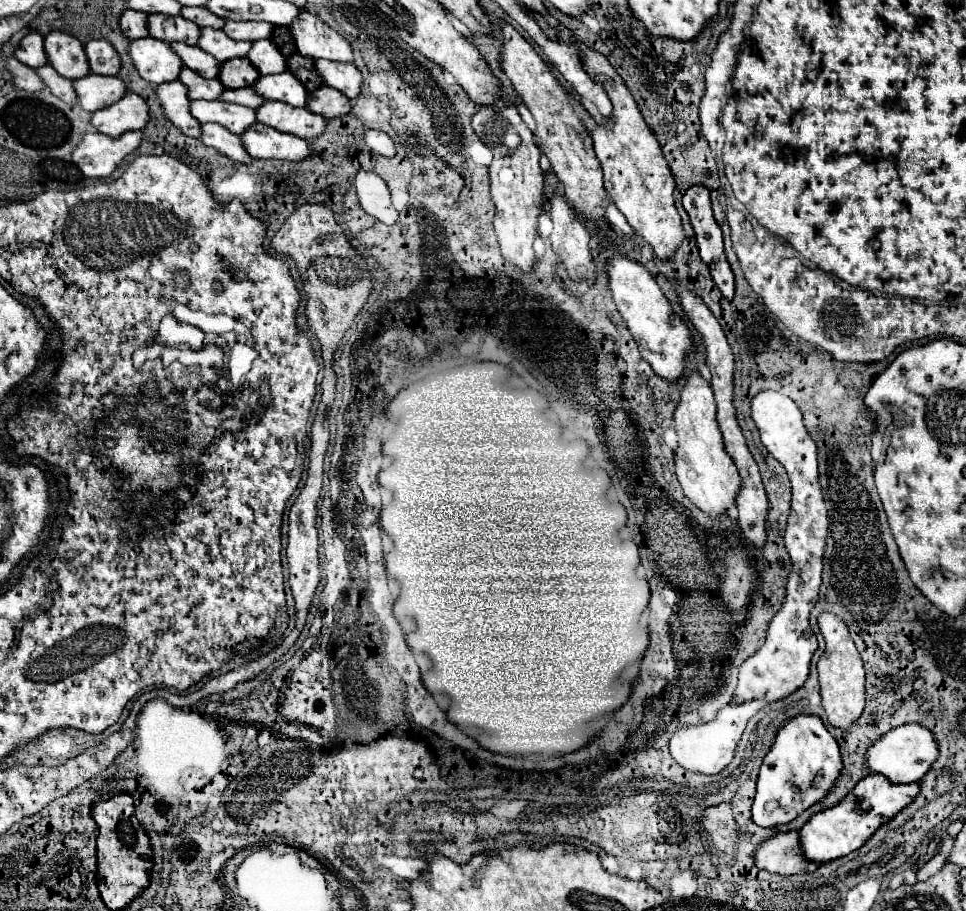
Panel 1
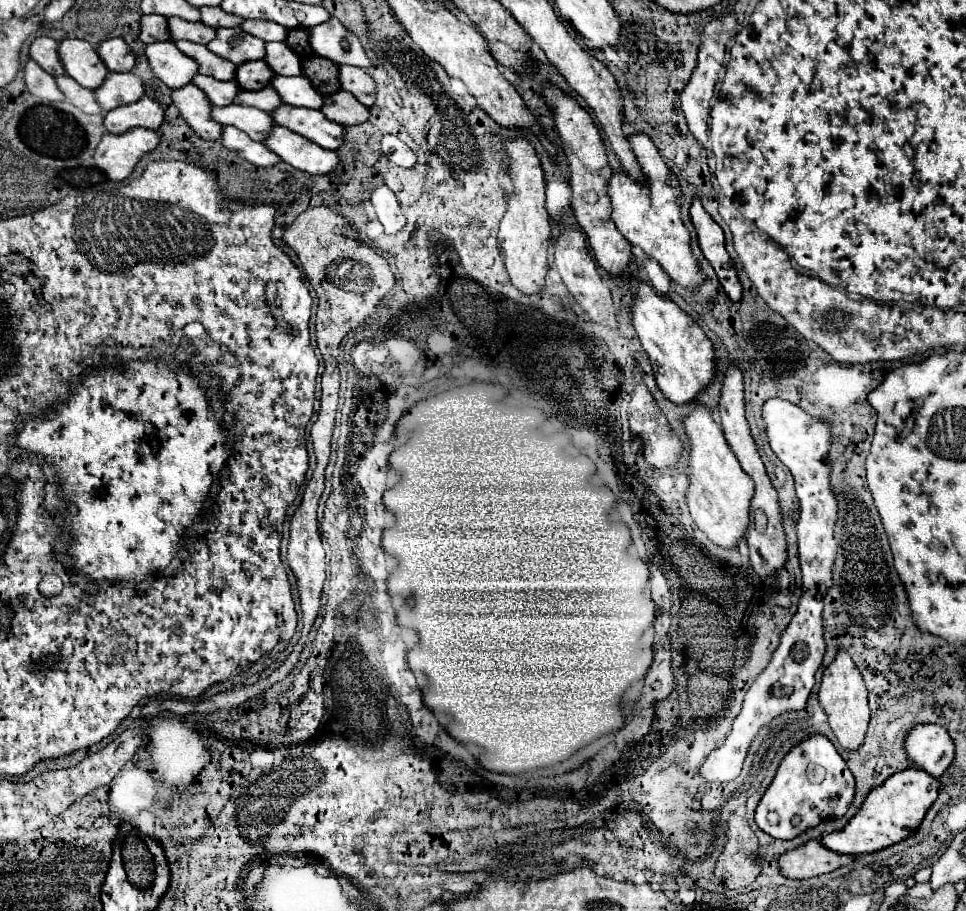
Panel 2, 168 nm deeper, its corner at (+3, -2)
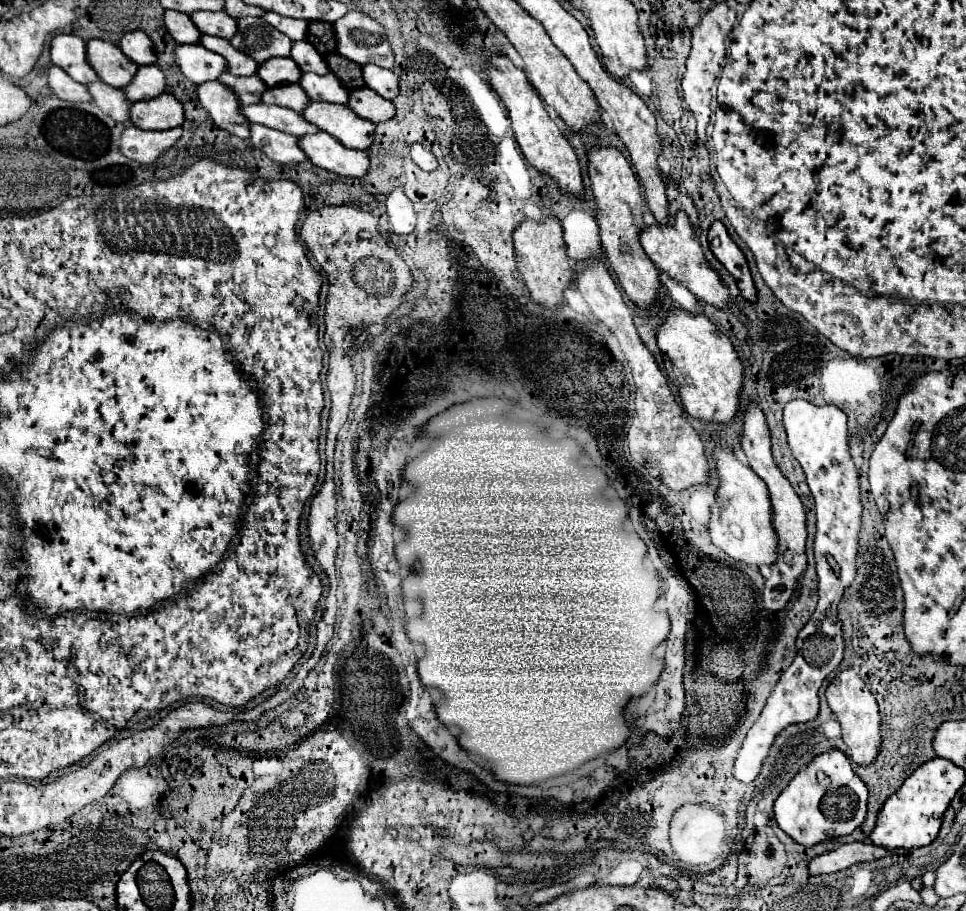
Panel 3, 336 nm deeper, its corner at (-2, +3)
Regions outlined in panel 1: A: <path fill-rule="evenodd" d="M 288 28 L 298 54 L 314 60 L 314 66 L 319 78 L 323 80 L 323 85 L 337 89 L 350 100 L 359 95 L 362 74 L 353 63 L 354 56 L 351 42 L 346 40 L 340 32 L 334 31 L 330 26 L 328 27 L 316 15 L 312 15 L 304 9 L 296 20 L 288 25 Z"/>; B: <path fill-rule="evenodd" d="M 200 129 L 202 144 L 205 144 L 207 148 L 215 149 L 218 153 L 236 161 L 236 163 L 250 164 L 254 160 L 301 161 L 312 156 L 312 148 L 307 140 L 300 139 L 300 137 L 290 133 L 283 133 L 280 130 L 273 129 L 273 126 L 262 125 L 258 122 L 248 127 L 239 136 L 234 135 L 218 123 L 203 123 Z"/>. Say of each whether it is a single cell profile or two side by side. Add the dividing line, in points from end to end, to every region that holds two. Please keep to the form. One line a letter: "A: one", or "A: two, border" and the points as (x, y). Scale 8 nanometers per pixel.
A: two, border (314, 60), (327, 58), (352, 62)
B: two, border (239, 136), (244, 150), (254, 159)

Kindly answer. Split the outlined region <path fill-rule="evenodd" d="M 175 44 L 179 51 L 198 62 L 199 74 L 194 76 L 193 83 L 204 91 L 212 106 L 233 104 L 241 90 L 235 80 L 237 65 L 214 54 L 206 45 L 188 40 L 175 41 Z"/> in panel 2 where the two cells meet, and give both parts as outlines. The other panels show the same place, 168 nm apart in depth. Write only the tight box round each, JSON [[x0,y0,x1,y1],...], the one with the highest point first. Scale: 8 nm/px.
[[175,40,237,81],[193,74,240,107]]

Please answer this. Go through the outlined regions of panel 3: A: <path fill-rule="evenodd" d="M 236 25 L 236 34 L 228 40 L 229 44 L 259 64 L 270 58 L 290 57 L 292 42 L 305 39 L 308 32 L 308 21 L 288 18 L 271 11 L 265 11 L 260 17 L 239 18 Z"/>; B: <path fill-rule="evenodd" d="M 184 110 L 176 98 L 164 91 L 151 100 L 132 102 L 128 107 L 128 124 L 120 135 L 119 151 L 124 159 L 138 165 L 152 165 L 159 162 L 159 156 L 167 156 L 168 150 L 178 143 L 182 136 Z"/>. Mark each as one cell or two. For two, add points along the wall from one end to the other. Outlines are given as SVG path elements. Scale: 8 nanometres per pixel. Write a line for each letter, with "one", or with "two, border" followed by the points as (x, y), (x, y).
A: two, border (259, 17), (284, 33), (292, 41)
B: two, border (128, 124), (138, 126), (141, 129), (159, 130), (175, 126), (181, 127)

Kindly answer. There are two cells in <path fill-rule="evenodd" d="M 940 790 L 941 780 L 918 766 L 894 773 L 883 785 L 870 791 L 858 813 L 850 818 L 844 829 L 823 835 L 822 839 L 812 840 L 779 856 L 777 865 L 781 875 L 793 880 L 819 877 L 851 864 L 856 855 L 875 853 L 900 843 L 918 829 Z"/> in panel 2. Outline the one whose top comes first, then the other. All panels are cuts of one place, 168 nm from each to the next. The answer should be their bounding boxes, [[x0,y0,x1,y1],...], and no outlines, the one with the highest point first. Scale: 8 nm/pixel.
[[819,766,941,856],[777,840,855,879]]

